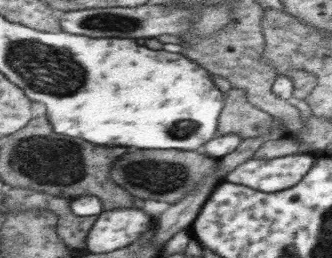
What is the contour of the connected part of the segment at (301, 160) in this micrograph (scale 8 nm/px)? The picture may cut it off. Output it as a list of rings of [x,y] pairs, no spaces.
[[[309,154],[281,156],[271,160],[251,158],[233,170],[233,178],[231,171],[224,179],[231,184],[251,186],[259,192],[279,192],[295,186],[311,164],[313,158]]]

